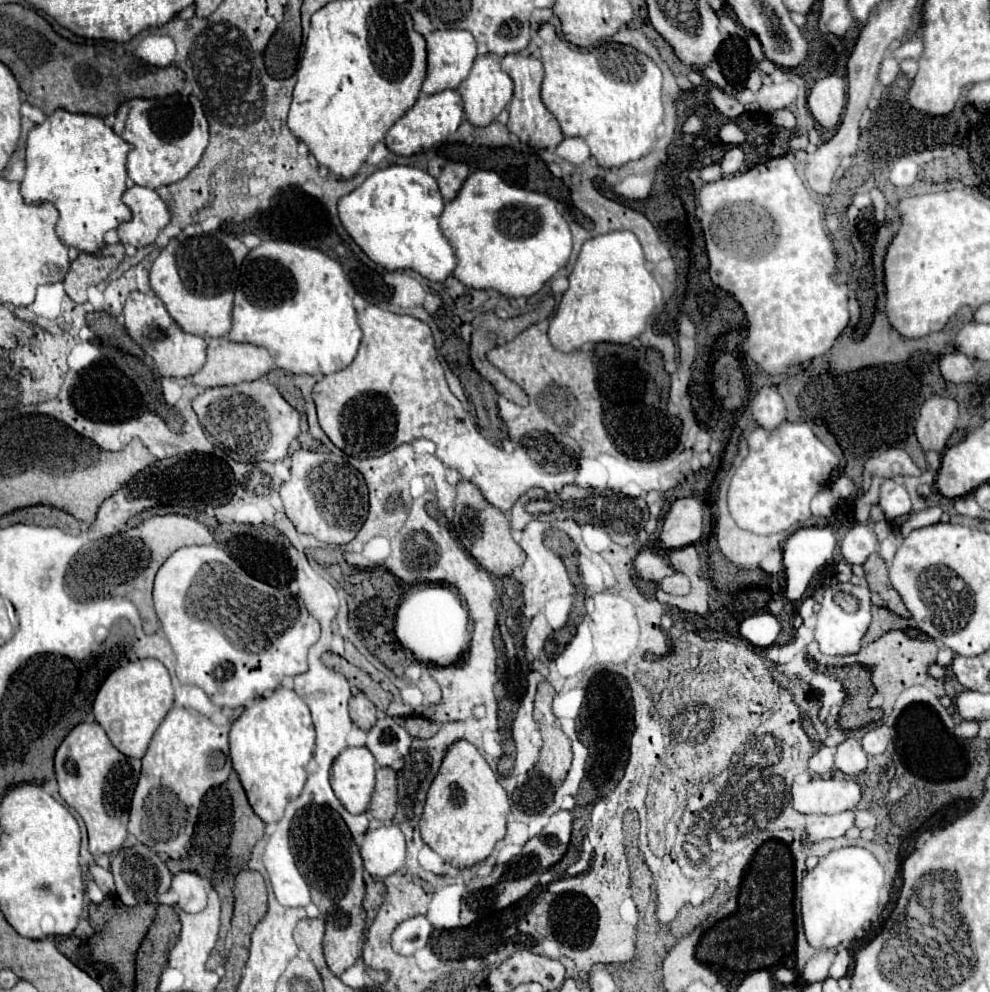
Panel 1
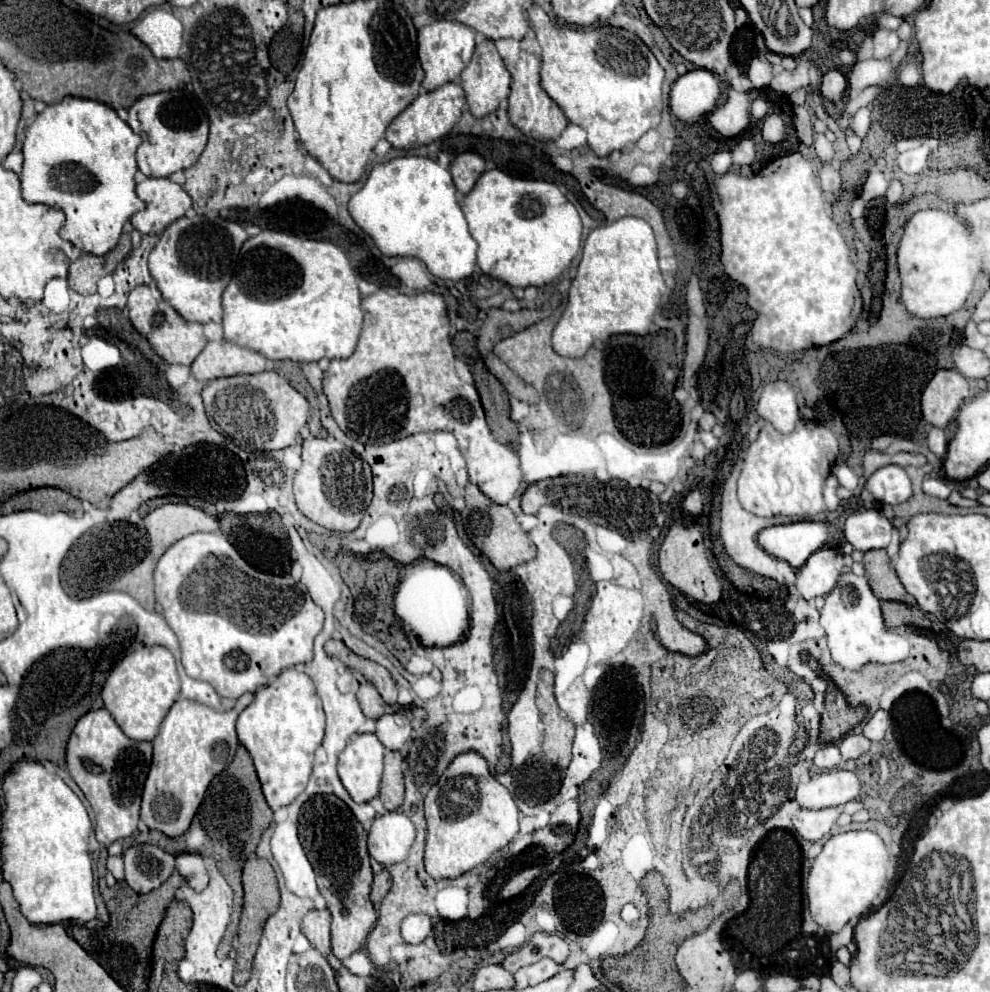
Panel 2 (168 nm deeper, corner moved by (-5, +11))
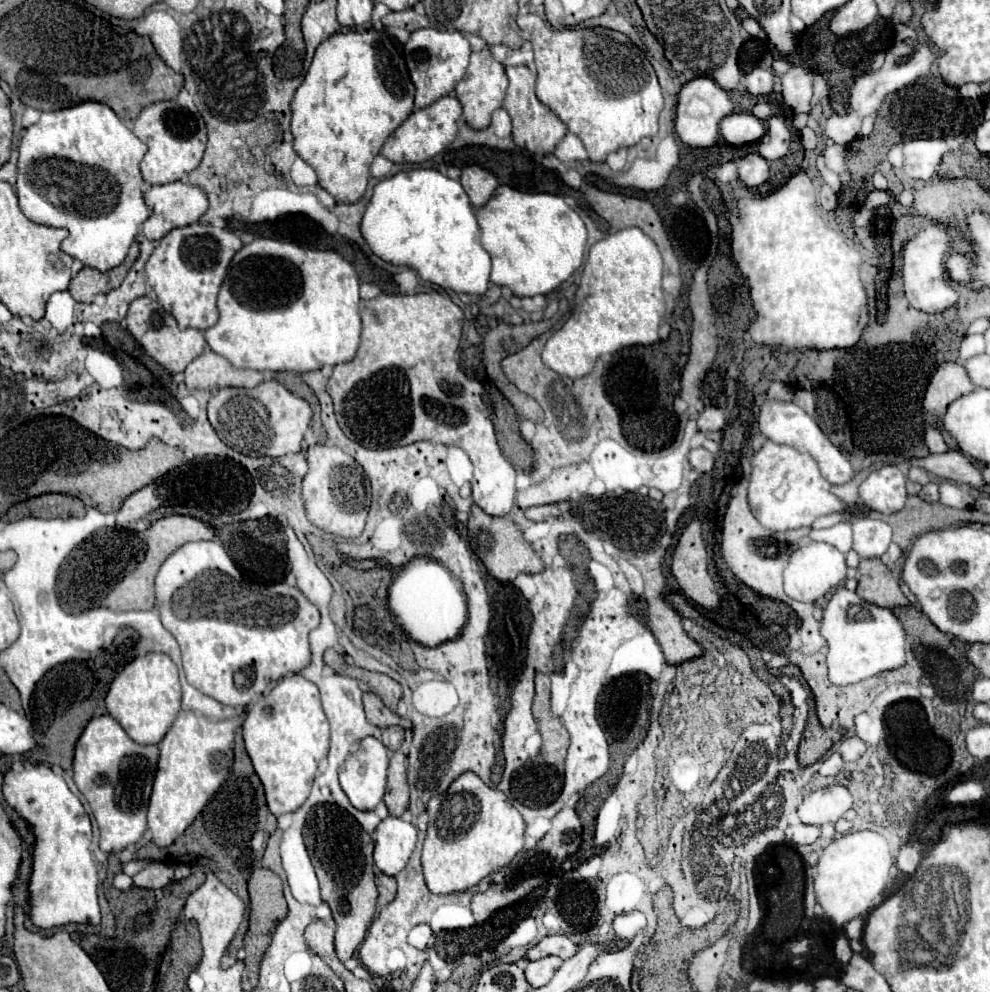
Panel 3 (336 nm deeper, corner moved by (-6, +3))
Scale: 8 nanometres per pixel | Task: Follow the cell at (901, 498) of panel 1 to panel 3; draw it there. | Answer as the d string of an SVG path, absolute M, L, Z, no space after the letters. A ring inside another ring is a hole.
M883 466L873 470L861 484L859 496L867 508L881 514L895 514L903 510L907 500L905 476L897 466Z

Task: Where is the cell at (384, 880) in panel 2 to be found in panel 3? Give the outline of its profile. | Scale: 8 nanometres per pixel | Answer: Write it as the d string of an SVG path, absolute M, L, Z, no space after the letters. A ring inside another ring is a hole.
M381 874L377 876L377 888L379 888L379 898L377 898L377 910L385 908L397 894L397 884L395 884L395 878L393 876L387 876L387 874Z

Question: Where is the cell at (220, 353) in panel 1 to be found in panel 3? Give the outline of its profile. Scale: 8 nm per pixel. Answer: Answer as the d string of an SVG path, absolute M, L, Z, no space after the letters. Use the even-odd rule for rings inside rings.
M205 350L185 368L185 386L187 390L211 390L225 386L255 388L263 382L263 372L257 370L239 370L231 368L227 360L215 356L215 352Z

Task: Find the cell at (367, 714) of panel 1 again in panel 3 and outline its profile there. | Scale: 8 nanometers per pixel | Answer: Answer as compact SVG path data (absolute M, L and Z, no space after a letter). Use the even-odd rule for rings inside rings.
M367 692L363 694L363 706L365 706L365 714L367 714L367 720L379 728L389 728L389 726L397 726L401 724L401 718L391 712L379 696L375 696L373 692Z

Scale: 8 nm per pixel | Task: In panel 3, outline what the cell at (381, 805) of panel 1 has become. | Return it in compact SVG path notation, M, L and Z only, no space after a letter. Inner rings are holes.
M403 750L393 752L389 764L389 780L385 792L385 804L391 816L401 816L409 806L409 784L407 784L407 756Z

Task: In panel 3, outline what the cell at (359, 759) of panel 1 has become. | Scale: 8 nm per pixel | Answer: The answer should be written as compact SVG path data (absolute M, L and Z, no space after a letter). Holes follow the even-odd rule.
M367 736L361 740L357 752L349 754L339 770L339 782L347 798L357 810L373 810L379 802L383 802L385 786L387 786L387 766L389 766L389 750L383 746L381 740Z

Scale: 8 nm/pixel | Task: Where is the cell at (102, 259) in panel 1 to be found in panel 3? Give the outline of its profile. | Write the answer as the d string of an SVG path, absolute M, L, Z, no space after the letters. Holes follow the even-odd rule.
M83 268L69 284L69 292L77 302L93 302L97 294L107 294L111 290L111 274L95 268Z

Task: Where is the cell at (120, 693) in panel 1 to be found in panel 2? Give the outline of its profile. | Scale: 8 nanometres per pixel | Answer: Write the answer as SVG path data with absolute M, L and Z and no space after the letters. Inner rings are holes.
M142 646L114 666L100 696L104 700L104 708L114 716L116 724L122 728L122 732L126 732L126 736L138 742L152 742L152 738L158 734L160 722L178 698L178 692L180 678L174 656L164 646Z

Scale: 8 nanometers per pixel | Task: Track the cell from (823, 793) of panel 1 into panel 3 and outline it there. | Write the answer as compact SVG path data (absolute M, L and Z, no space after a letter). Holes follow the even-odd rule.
M829 786L803 798L797 808L803 824L835 824L851 808L853 798L845 786Z

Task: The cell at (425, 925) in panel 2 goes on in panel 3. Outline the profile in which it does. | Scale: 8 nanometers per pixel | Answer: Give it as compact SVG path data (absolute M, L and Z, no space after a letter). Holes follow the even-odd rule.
M419 924L409 932L409 944L423 950L423 948L427 948L427 942L429 942L431 934L433 932L431 932L431 928L427 924Z

